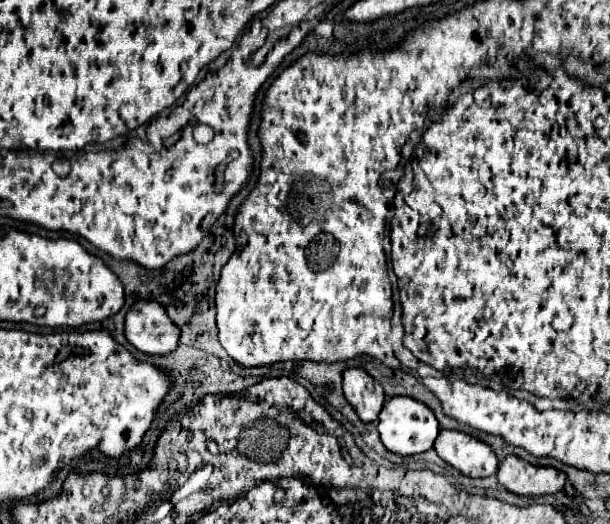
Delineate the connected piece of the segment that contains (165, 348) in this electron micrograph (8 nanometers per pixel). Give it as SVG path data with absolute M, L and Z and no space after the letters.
M134 302L126 314L124 328L128 342L140 352L162 356L178 346L180 330L158 302Z

